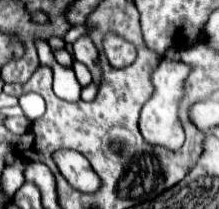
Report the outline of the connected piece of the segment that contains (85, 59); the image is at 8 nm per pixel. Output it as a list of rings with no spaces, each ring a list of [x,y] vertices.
[[[80,37],[74,45],[72,45],[72,53],[74,57],[84,63],[90,73],[92,73],[92,79],[96,85],[100,85],[102,81],[102,71],[100,71],[100,59],[98,59],[98,49],[94,47],[92,39],[90,37]]]

